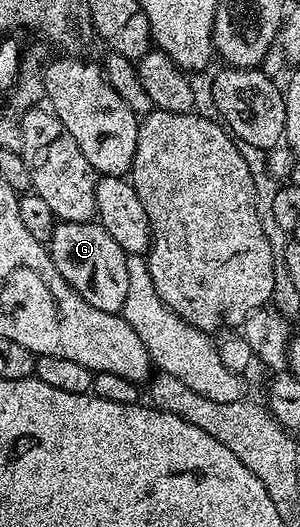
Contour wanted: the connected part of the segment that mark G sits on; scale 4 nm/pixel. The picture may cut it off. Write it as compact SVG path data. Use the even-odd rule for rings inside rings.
M96 220L87 223L58 221L51 239L47 243L47 248L59 275L63 275L65 282L80 297L87 299L87 303L91 303L91 307L99 307L99 311L108 313L120 313L123 299L127 299L127 254L119 247L119 243L115 243L115 239L111 239L111 235L107 235L107 231L100 223Z

